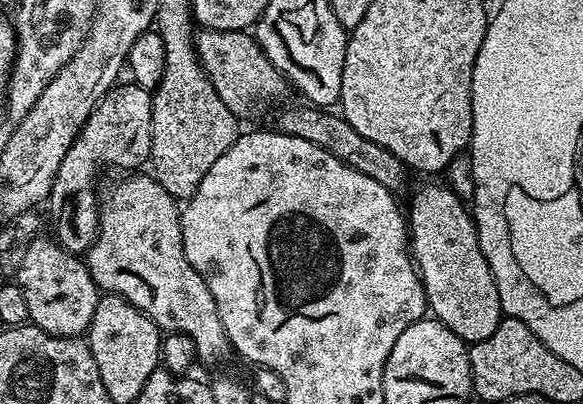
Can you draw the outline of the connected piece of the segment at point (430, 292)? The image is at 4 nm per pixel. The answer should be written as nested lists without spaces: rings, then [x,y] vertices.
[[[426,183],[410,199],[408,207],[408,226],[410,228],[410,253],[414,256],[414,266],[422,278],[422,288],[426,294],[426,306],[433,318],[443,323],[452,333],[473,345],[492,337],[501,325],[504,312],[500,305],[500,293],[496,281],[478,240],[478,226],[474,223],[473,214],[467,204],[449,187],[438,183]]]

